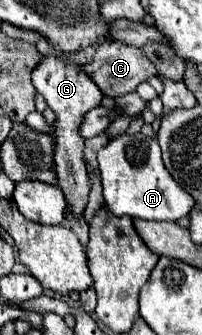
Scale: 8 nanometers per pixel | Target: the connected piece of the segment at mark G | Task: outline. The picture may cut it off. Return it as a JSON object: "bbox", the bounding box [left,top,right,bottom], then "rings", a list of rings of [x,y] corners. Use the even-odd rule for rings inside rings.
{"bbox":[32,57,104,213],"rings":[[[44,57],[42,59],[42,63],[32,71],[32,85],[46,99],[48,107],[56,113],[58,135],[54,137],[56,139],[54,163],[56,163],[56,171],[58,171],[58,187],[64,191],[66,201],[72,205],[72,211],[82,213],[86,209],[86,203],[88,203],[90,181],[88,181],[86,163],[82,161],[84,139],[78,135],[78,123],[82,123],[82,115],[86,115],[86,111],[100,105],[104,95],[98,89],[98,85],[86,73],[82,73],[78,69],[78,65],[68,67],[58,57]]]}

